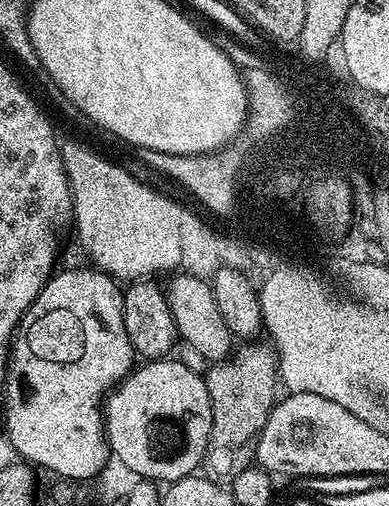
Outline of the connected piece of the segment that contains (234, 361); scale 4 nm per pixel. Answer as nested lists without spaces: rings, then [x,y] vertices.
[[[248,341],[237,346],[228,358],[213,362],[203,374],[204,384],[210,393],[212,424],[202,474],[212,483],[231,485],[238,473],[253,466],[258,437],[277,398],[278,356],[267,342],[260,342]]]

